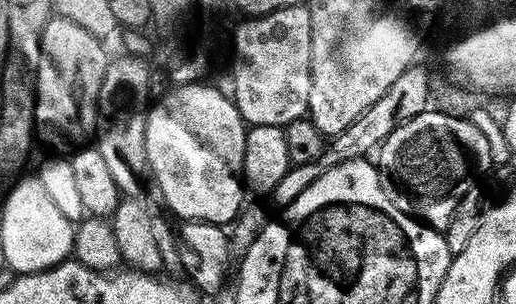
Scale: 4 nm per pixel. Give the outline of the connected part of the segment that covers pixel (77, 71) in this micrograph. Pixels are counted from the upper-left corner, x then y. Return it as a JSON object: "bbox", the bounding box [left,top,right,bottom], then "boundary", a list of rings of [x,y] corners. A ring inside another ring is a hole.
{"bbox":[36,17,110,153],"boundary":[[[53,17],[46,25],[46,29],[42,33],[42,45],[40,46],[40,64],[36,70],[36,135],[48,147],[53,147],[53,152],[64,153],[69,149],[79,148],[81,145],[87,144],[93,138],[96,129],[96,102],[98,101],[98,89],[102,85],[102,77],[106,73],[110,62],[110,55],[104,52],[105,44],[94,37],[93,34],[82,29],[81,25],[76,25],[74,21]]]}

